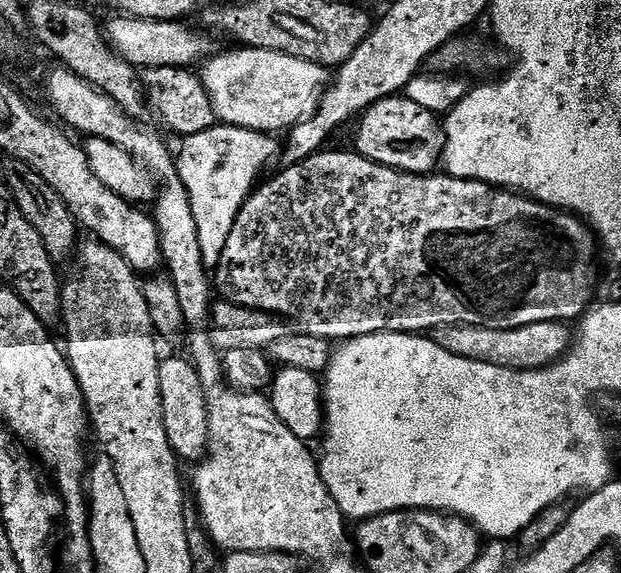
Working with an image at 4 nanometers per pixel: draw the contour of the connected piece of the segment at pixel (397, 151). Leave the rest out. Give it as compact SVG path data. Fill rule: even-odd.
M405 94L378 100L357 117L353 151L397 172L430 174L442 164L442 147L446 144L443 125L433 112L410 101Z

